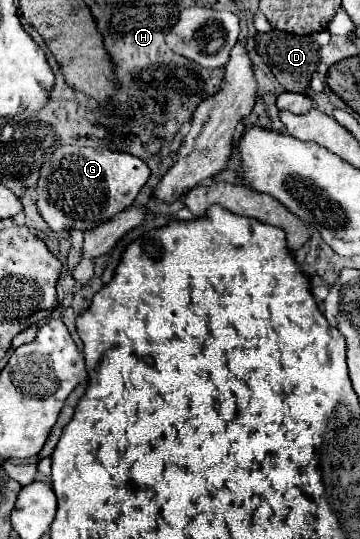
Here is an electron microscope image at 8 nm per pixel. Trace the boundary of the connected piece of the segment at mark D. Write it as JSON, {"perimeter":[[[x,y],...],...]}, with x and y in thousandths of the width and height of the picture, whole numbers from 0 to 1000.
{"perimeter":[[[736,59],[736,63],[714,63],[708,67],[708,89],[714,100],[742,111],[742,100],[753,100],[753,134],[764,137],[769,152],[808,171],[847,171],[847,163],[858,160],[864,137],[881,130],[881,115],[886,115],[886,82],[869,74],[869,67],[814,67],[814,63],[792,63],[792,59]]]}

